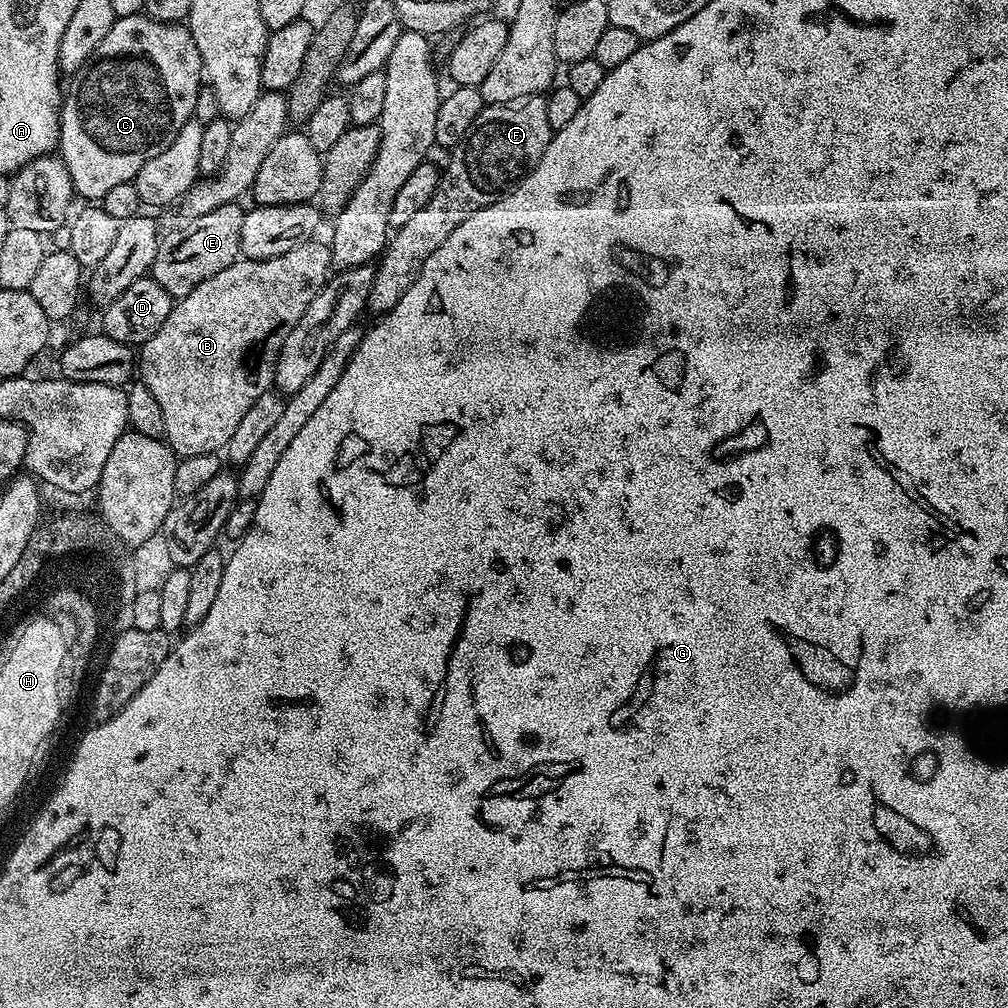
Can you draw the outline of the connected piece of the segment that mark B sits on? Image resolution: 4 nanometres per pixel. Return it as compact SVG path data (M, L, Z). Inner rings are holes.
M313 238L286 250L278 258L265 260L235 260L226 270L206 278L190 294L179 297L170 310L170 318L153 336L139 345L138 380L154 394L162 415L166 417L164 440L177 457L194 454L210 454L227 449L234 429L242 417L273 387L272 379L276 359L282 350L282 342L290 330L298 326L298 318L306 314L306 306L314 302L318 290L333 271L332 249L327 243L319 244Z

